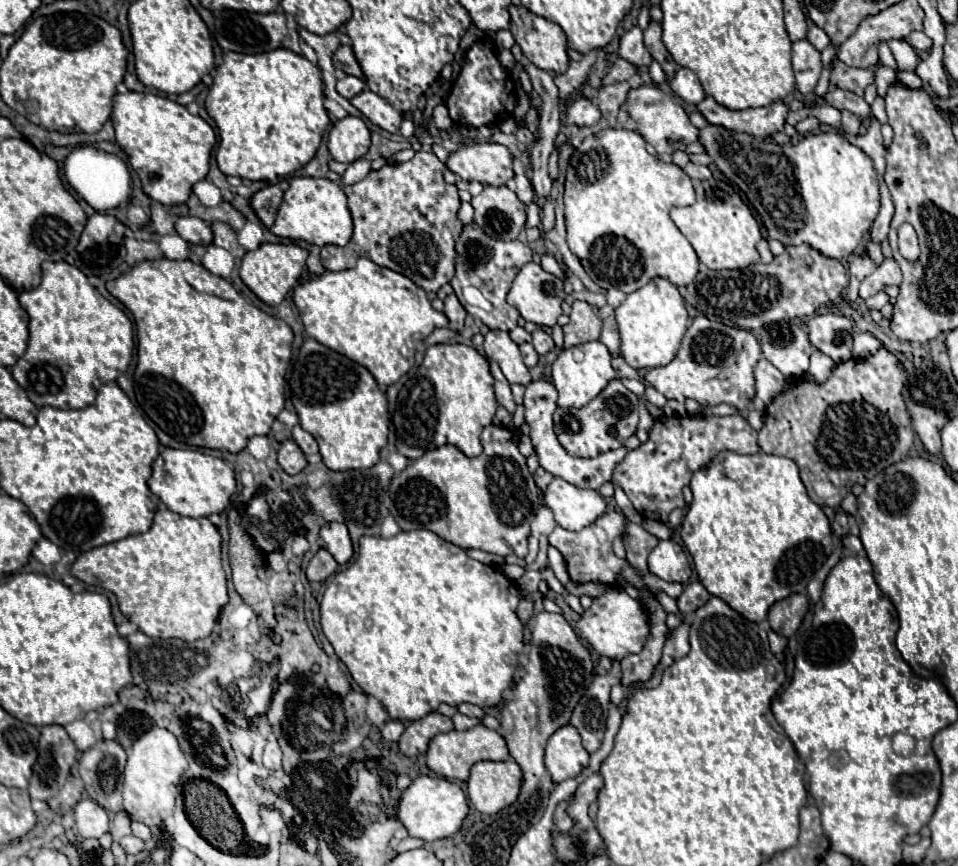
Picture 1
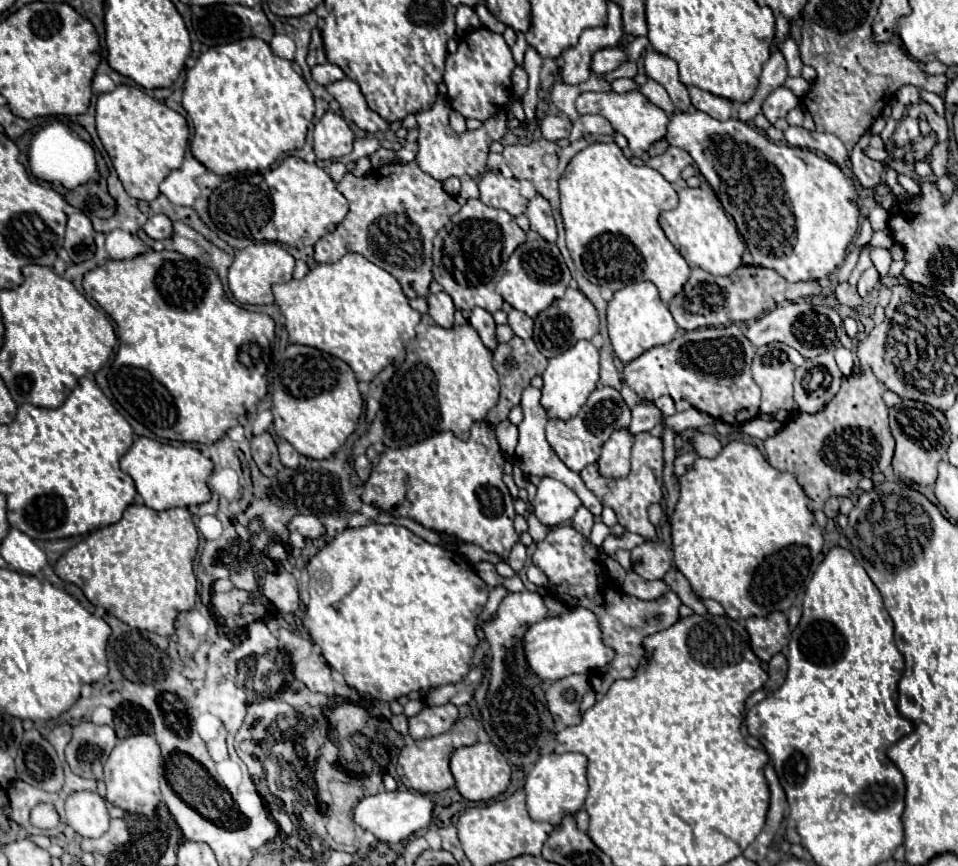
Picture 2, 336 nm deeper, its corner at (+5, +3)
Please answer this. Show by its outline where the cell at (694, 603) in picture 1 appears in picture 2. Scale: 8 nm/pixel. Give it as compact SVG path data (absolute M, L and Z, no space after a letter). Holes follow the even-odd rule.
M634 571L626 573L624 583L622 583L622 589L626 593L638 597L638 599L656 599L656 597L660 597L660 595L664 595L668 591L664 581L646 581L640 575L636 575Z

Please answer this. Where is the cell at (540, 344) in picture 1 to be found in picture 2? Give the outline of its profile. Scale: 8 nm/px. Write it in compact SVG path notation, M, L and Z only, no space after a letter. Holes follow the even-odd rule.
M512 309L512 311L508 313L508 325L512 327L512 331L514 331L518 337L522 337L522 339L530 339L530 337L532 337L532 325L534 325L534 323L532 323L532 319L530 319L528 315Z

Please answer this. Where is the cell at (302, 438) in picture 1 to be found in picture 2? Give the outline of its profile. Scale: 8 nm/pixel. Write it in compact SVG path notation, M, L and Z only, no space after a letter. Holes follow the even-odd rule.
M280 441L278 445L278 453L280 453L280 461L284 467L296 467L300 455L296 453L296 449L292 445L288 445L286 441Z

